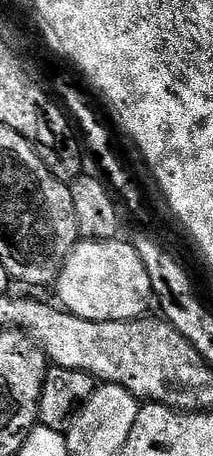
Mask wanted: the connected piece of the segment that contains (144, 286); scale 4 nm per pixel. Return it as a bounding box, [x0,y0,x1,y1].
[58,240,153,322]

